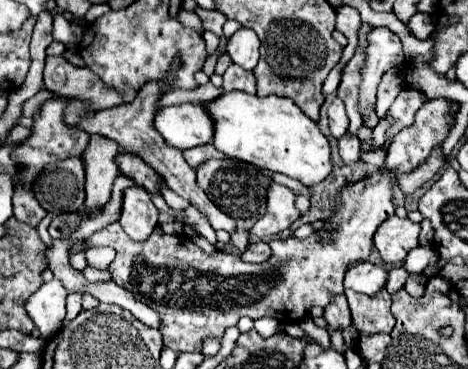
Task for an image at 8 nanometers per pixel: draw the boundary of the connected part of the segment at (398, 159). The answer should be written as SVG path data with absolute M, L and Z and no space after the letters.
M448 99L426 101L416 113L416 121L402 129L388 147L384 173L376 173L342 191L336 215L326 223L328 229L316 231L302 241L270 241L272 257L260 265L244 263L240 257L224 251L204 253L184 235L166 235L160 225L146 241L136 243L120 229L118 223L112 223L100 233L94 233L86 243L88 247L108 245L116 251L116 259L110 265L114 283L128 289L138 301L144 301L150 309L160 313L164 345L176 353L200 353L202 343L208 337L222 339L222 333L230 325L236 325L244 315L252 319L270 315L284 325L298 323L312 307L326 307L336 293L344 293L342 279L346 269L354 261L368 259L374 249L372 237L378 225L386 217L394 215L394 175L410 173L422 165L432 147L440 145L448 137L452 125L448 109Z

